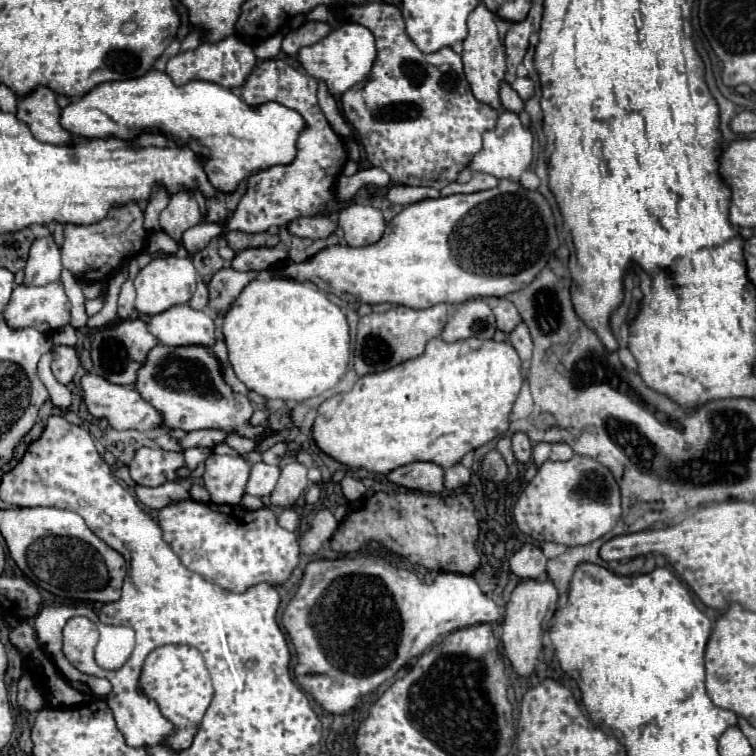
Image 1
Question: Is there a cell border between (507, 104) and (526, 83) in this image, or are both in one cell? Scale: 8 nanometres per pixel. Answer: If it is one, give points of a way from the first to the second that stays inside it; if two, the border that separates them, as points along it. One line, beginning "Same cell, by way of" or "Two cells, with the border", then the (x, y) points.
Two cells, with the border (511, 83), (512, 88), (518, 93), (518, 96), (520, 96), (520, 98), (523, 101), (525, 101)

